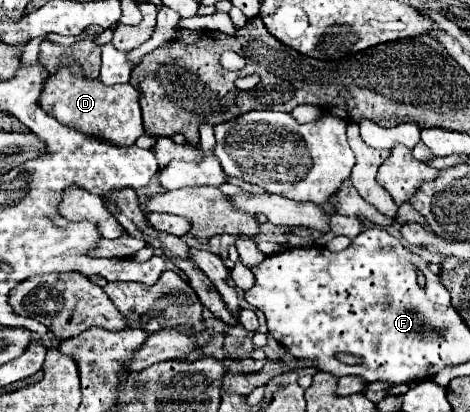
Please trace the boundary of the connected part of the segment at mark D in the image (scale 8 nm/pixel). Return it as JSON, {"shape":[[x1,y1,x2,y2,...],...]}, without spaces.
{"shape":[[72,61,58,67,56,73,50,73,42,87,40,107,56,121,68,127,76,127,80,133,94,135,102,141,124,147,132,145,144,133,138,99,140,95,130,83,104,85,98,79,88,79,82,71,82,65,78,61]]}

